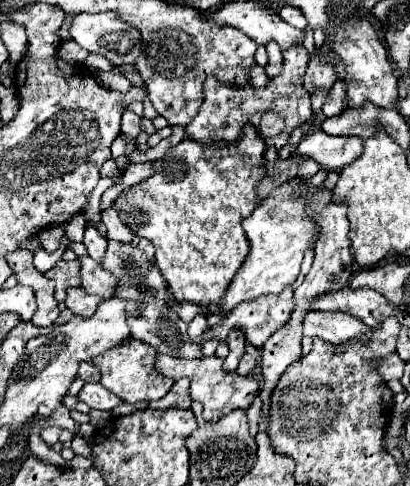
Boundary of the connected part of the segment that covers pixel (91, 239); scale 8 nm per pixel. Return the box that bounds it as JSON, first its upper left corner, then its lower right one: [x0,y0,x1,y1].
[83,226,107,264]

